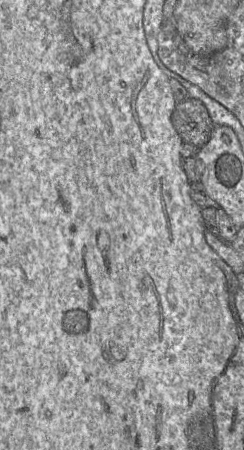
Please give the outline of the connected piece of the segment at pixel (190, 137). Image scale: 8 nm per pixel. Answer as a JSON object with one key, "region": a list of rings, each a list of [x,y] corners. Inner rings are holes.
{"region":[[[194,97],[176,103],[171,122],[182,141],[198,149],[209,141],[215,126],[205,105]]]}

